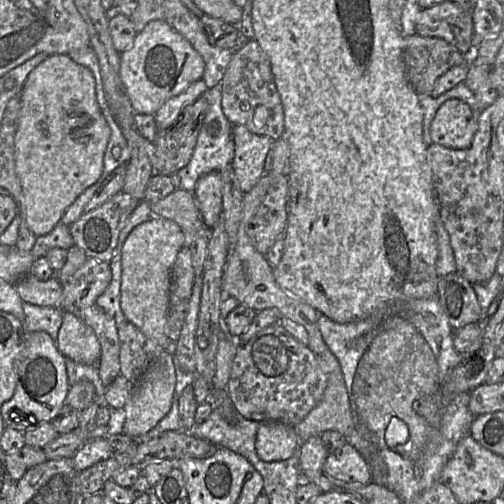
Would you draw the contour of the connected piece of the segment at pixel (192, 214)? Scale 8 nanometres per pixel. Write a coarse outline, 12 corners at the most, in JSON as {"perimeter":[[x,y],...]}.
{"perimeter":[[177,187],[150,207],[189,246],[206,227],[193,192]]}

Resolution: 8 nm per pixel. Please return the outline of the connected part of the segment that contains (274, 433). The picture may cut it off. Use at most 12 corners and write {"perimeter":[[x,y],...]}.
{"perimeter":[[261,421],[256,450],[286,460],[300,446],[297,426]]}

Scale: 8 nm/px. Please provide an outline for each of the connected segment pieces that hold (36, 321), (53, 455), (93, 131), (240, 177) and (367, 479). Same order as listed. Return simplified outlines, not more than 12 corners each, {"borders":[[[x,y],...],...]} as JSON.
{"borders":[[[23,302],[26,332],[47,332],[57,345],[64,312]],[[77,427],[58,435],[42,449],[47,459],[72,458],[110,427]],[[67,54],[20,93],[21,220],[41,237],[98,181],[111,129]],[[233,125],[232,167],[246,194],[264,175],[274,140]],[[348,442],[328,454],[323,472],[344,482],[372,481]]]}

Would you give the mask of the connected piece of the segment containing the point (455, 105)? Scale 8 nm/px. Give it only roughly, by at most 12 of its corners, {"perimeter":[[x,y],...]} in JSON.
{"perimeter":[[459,99],[445,101],[430,126],[432,142],[468,148],[477,116]]}

